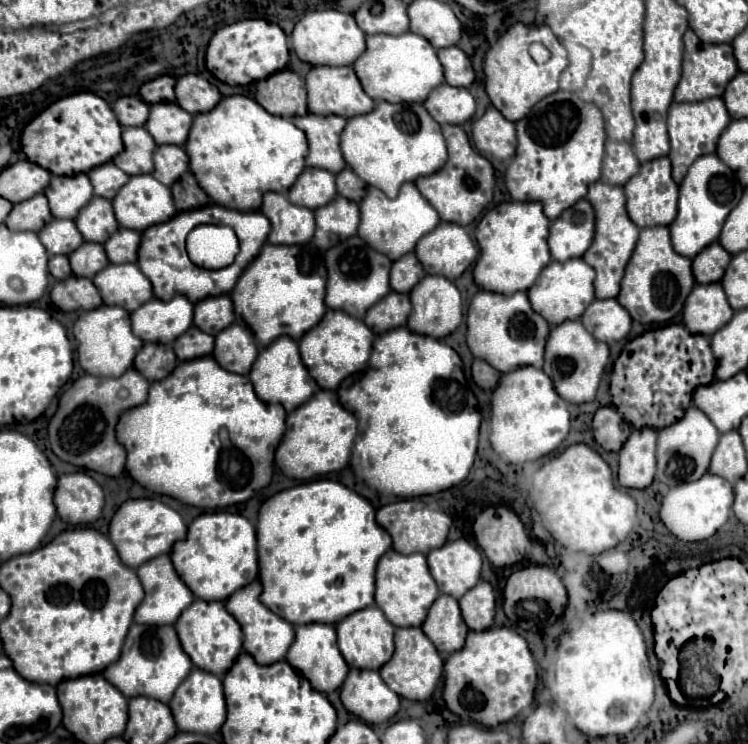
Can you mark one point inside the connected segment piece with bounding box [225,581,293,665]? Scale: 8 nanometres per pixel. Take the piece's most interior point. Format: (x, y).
(266, 637)

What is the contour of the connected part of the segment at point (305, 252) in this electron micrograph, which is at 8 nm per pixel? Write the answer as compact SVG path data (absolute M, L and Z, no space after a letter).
M265 243L231 291L235 323L247 327L259 347L267 347L279 335L289 335L299 341L325 315L325 281L323 255L313 243L299 247Z

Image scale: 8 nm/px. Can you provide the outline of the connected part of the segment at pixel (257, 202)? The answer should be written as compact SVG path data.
M231 95L223 97L211 111L195 115L189 139L185 143L185 151L189 153L191 173L217 205L237 211L257 211L261 207L263 193L287 193L293 181L301 175L301 171L305 169L307 139L305 133L285 117L271 115L257 101L245 95Z

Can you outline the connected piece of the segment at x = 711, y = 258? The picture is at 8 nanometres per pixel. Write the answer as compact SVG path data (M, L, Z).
M713 243L705 247L695 259L693 259L693 277L697 283L713 283L719 281L725 273L725 267L729 265L731 255L719 245Z

